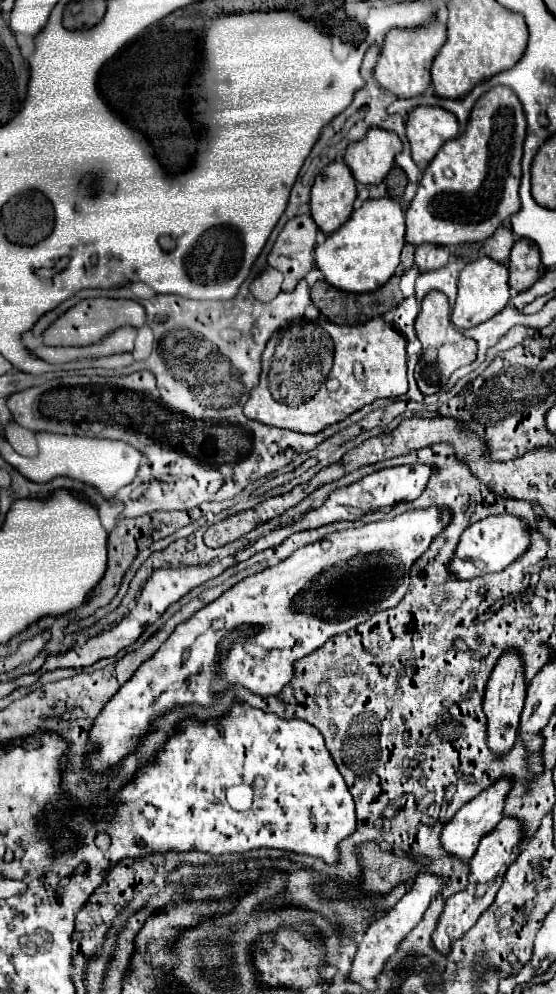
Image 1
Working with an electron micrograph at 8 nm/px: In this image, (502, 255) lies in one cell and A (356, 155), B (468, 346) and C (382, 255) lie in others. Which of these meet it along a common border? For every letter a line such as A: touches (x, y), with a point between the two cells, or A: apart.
A: apart
B: apart
C: apart

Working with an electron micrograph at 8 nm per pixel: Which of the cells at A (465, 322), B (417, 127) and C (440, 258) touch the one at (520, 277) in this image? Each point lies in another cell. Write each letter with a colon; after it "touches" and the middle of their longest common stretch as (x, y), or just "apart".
A: touches (508, 275)
B: apart
C: apart

